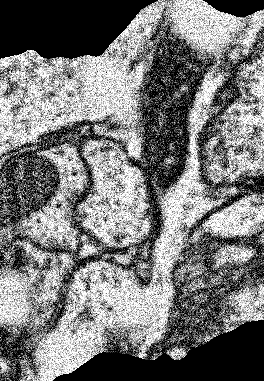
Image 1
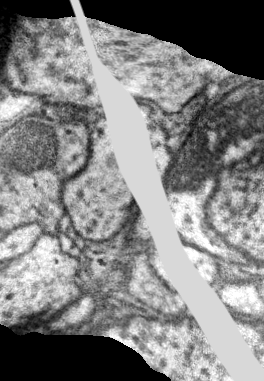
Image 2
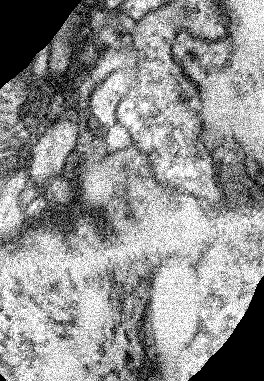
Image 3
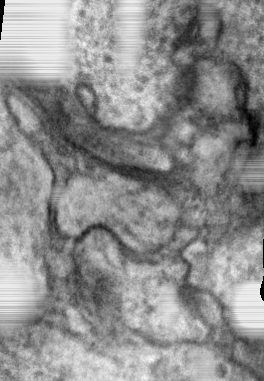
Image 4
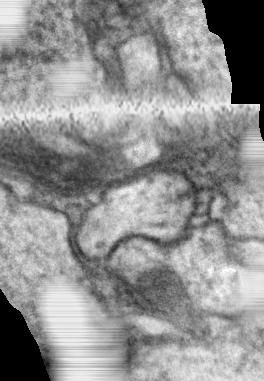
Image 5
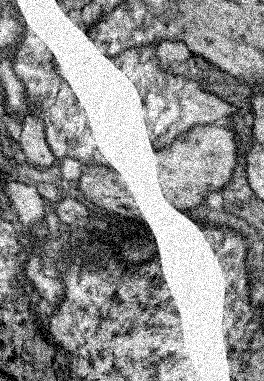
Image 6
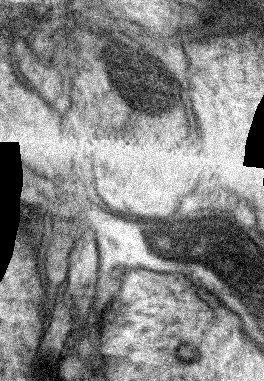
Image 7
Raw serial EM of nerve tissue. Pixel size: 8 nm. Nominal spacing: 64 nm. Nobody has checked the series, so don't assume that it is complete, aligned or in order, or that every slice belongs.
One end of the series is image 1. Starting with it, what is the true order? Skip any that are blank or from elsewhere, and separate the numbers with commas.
1, 7, 2, 5, 4, 3, 6

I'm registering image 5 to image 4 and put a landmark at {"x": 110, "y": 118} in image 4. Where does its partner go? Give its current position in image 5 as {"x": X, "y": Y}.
{"x": 98, "y": 133}

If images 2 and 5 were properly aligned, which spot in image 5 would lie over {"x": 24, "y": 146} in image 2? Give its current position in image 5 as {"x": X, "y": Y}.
{"x": 167, "y": 294}

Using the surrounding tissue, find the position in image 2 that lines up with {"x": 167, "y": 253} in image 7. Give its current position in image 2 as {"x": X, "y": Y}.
{"x": 199, "y": 173}

